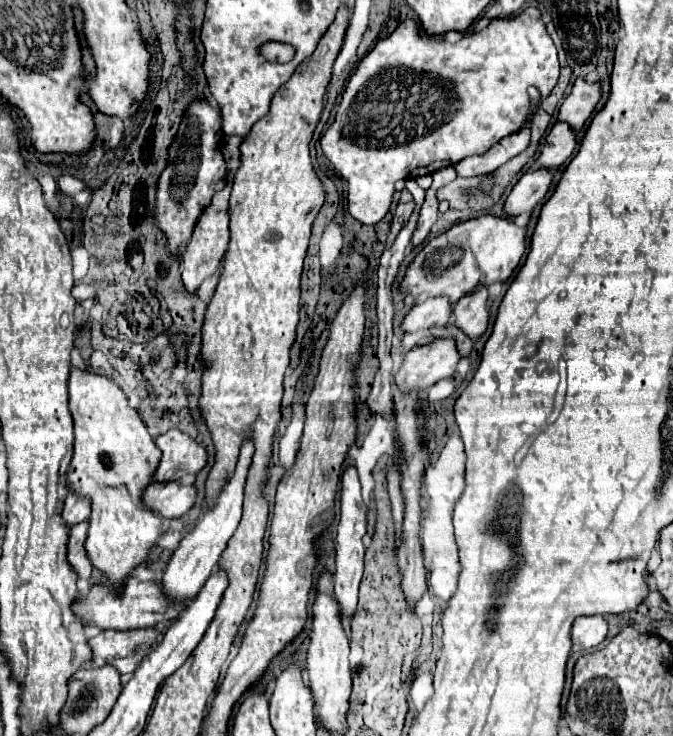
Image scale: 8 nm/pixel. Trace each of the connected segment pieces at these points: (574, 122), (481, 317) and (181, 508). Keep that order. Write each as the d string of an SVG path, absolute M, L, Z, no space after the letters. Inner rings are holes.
M576 78L570 96L564 100L560 108L558 120L568 122L574 130L580 130L596 110L600 98L602 98L600 82L588 82L584 78Z
M478 288L466 296L462 296L454 304L456 314L456 326L468 334L470 338L482 336L490 322L488 312L488 288Z
M154 482L144 492L144 504L164 518L180 518L184 516L196 502L196 486L174 482Z

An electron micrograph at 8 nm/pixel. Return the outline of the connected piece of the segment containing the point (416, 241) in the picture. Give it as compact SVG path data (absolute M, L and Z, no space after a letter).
M430 188L430 190L426 192L426 200L424 200L424 204L422 204L422 208L420 208L418 226L416 226L414 234L412 234L412 246L414 246L414 248L420 246L420 244L426 240L426 236L430 234L430 228L432 228L432 224L436 222L436 218L438 218L438 200L436 200L436 196L434 196L434 188Z

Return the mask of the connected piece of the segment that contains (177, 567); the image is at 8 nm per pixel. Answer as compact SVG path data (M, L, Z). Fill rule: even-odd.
M252 434L242 442L240 446L240 456L238 456L238 464L234 474L228 478L228 482L224 484L220 496L216 498L216 504L198 518L198 522L194 524L194 528L180 540L178 548L174 550L168 568L164 572L162 578L162 586L164 592L170 600L192 600L198 590L204 586L206 578L214 572L214 568L218 566L218 560L222 556L222 552L228 546L228 540L232 538L232 534L236 532L240 518L242 518L242 500L244 500L244 484L246 484L246 474L248 468L252 464L252 456L254 456L254 440Z

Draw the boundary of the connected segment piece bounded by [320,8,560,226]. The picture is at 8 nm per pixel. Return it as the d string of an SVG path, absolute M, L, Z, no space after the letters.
M526 8L522 14L518 14L516 18L510 20L492 20L484 30L474 32L474 34L466 34L462 40L458 42L444 42L444 40L436 40L432 36L428 36L418 20L404 20L388 38L380 40L374 50L370 54L364 56L364 60L354 68L354 72L350 74L346 88L342 92L342 100L336 112L336 120L334 124L324 132L320 146L324 156L334 164L334 168L344 176L344 180L348 182L348 210L350 214L360 220L362 224L378 224L390 210L392 206L392 196L394 196L394 184L398 180L408 180L408 178L416 178L416 176L424 176L424 174L432 174L438 168L446 168L446 166L454 166L460 160L474 156L474 154L484 154L486 150L490 150L494 144L498 144L504 136L510 136L518 130L522 130L522 126L526 122L532 120L532 116L536 114L536 110L540 108L538 104L532 104L530 96L528 96L528 88L534 86L540 92L540 100L544 100L546 96L552 94L556 82L558 82L558 54L556 54L556 46L550 38L550 34L546 32L546 26L542 22L542 14L538 8Z

